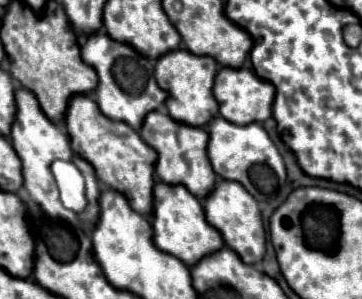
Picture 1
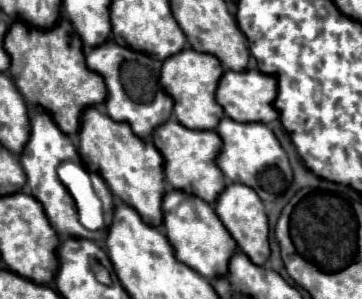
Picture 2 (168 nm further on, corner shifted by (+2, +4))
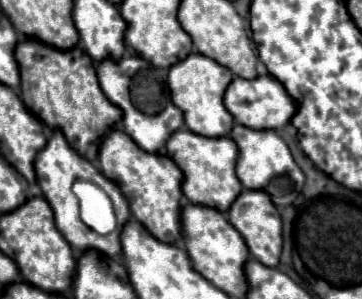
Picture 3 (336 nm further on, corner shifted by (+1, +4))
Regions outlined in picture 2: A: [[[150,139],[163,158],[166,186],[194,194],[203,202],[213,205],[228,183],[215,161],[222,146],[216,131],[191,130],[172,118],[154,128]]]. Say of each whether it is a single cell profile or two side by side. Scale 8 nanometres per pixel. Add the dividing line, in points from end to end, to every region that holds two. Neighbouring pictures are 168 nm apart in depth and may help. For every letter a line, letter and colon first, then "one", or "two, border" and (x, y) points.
A: one

